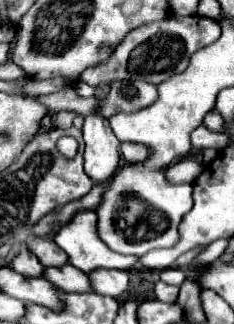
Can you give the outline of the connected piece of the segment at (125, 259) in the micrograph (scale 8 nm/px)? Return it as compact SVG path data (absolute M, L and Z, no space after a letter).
M82 208L56 234L56 244L68 254L68 262L82 272L92 272L94 268L130 270L138 262L138 256L110 252L110 248L98 240L98 234L94 234L96 220L94 210Z

